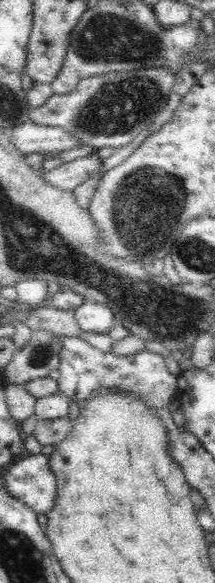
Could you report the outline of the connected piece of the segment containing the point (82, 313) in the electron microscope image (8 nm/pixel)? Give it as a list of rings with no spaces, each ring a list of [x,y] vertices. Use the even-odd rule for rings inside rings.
[[[84,300],[75,308],[75,317],[82,330],[96,334],[108,333],[115,319],[111,308],[90,300]]]

